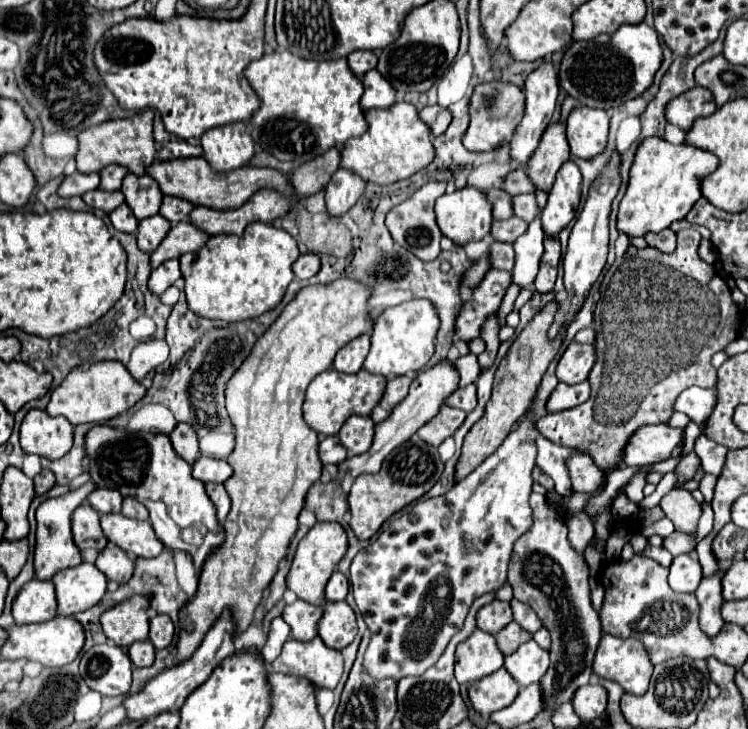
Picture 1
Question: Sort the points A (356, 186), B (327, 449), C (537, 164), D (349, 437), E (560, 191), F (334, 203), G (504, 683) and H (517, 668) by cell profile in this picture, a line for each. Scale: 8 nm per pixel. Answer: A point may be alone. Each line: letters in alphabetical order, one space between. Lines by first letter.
A F
B
C
D
E
G
H

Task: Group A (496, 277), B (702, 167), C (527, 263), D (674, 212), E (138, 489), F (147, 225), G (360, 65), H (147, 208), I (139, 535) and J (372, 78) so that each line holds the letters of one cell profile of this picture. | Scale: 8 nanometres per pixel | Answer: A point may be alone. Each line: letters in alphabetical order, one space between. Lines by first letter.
A
B D
C
E
F
G
H
I
J

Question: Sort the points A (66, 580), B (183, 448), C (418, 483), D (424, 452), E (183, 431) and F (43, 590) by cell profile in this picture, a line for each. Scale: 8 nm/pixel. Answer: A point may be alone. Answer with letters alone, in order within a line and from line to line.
A
B E
C D
F

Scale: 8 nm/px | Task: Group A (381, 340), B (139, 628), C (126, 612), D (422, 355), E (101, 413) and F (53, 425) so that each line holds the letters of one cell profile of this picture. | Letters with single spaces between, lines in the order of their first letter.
A D
B C
E
F

